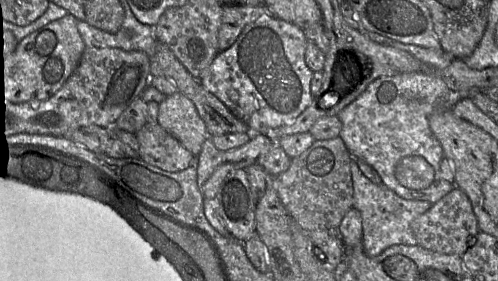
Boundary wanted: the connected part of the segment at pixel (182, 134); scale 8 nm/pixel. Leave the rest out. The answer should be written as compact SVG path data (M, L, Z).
M179 91L167 96L158 109L158 124L197 156L208 131L194 103Z

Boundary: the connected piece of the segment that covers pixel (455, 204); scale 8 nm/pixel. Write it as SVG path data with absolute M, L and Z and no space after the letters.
M457 186L434 203L425 213L416 217L410 227L418 242L417 245L437 253L460 257L475 244L474 236L480 232L471 201L467 194Z

